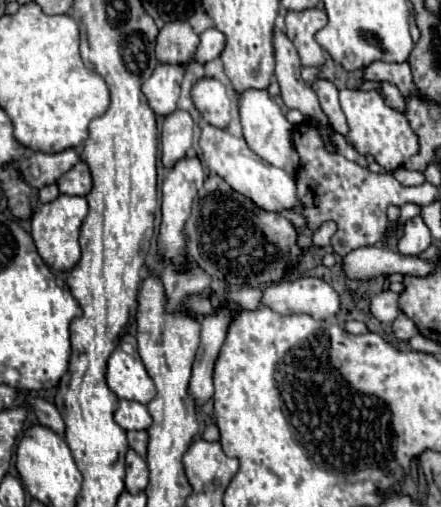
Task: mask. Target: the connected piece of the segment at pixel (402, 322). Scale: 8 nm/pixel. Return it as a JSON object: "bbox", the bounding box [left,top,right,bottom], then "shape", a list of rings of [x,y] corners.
{"bbox":[393,312,419,342],"shape":[[[401,312],[401,314],[397,316],[397,320],[393,322],[393,332],[395,332],[395,336],[397,336],[399,340],[405,340],[405,342],[407,342],[411,336],[419,334],[415,322],[413,322],[411,318],[407,318],[403,312]]]}

